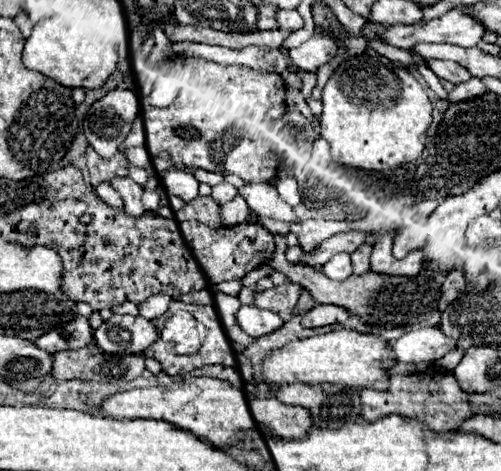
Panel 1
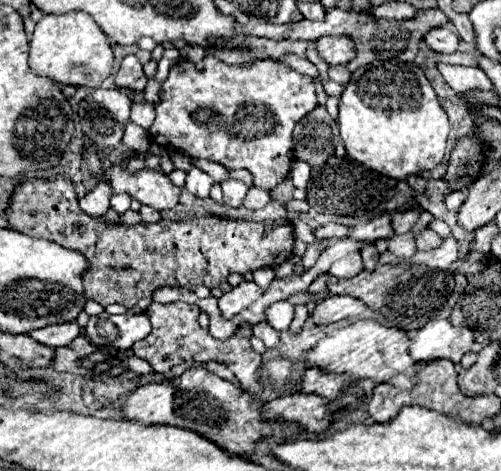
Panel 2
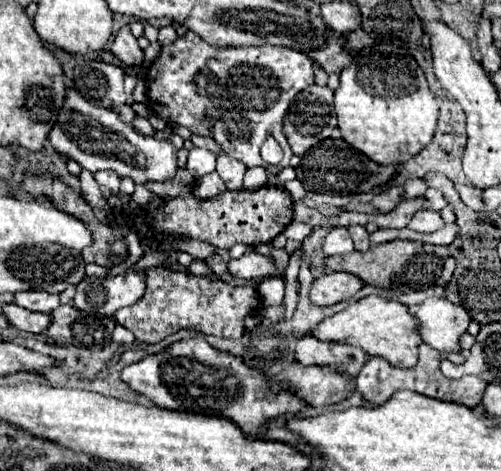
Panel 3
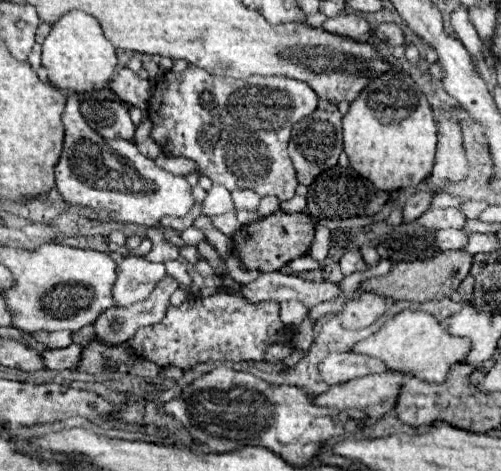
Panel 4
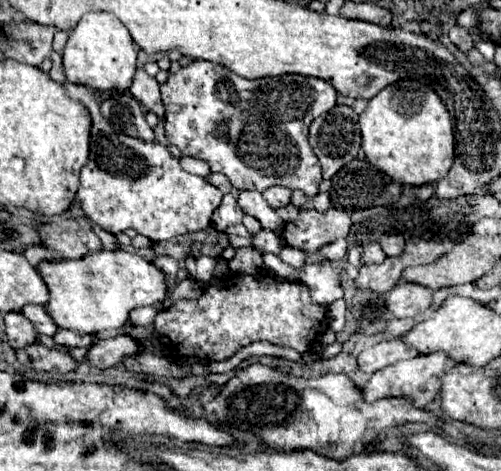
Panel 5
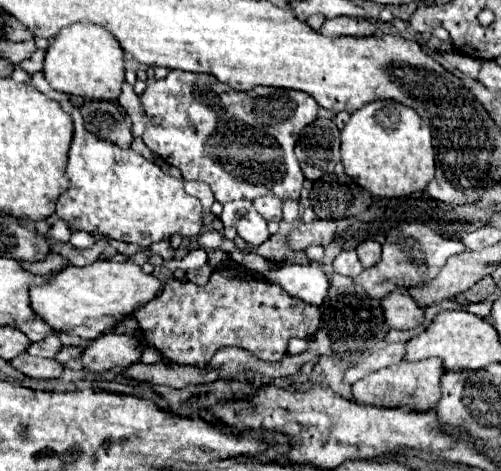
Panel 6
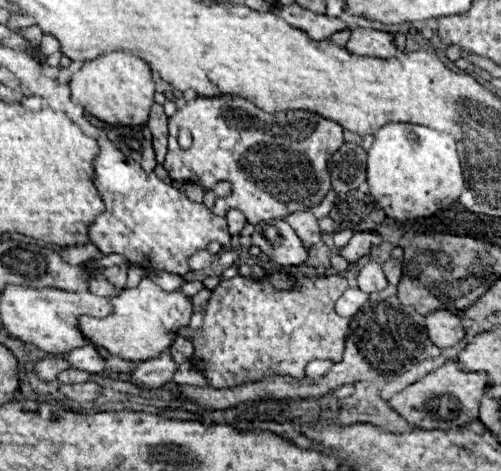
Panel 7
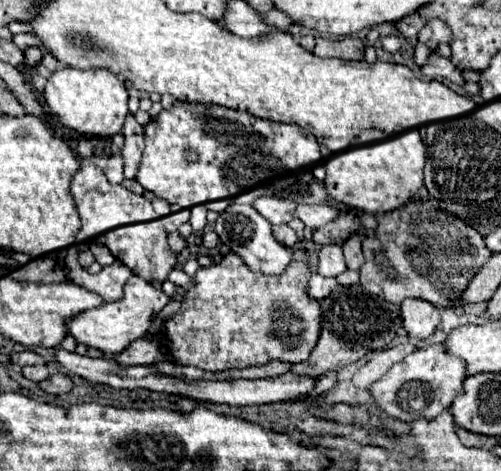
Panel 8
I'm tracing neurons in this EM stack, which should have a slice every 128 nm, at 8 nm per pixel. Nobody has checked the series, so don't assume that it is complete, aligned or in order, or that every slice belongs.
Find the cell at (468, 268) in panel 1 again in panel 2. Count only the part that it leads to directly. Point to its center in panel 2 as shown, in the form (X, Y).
(483, 237)

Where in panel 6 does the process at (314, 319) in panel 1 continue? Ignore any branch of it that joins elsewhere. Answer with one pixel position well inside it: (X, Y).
(401, 311)

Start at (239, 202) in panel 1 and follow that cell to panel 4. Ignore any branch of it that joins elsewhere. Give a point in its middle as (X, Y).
(270, 205)

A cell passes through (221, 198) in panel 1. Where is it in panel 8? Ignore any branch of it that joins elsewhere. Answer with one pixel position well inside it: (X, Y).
(279, 212)

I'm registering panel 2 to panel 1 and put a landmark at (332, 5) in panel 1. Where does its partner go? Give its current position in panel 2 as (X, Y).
(352, 6)

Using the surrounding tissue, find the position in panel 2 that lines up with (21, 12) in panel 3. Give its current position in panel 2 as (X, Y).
(23, 49)

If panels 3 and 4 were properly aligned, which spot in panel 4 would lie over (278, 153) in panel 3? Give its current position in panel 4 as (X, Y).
(286, 178)

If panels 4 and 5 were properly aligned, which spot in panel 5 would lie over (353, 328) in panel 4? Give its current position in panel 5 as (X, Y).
(377, 318)

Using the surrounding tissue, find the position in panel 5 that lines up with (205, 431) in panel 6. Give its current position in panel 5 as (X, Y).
(231, 425)

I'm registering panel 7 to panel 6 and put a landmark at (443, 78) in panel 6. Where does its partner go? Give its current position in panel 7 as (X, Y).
(468, 93)

